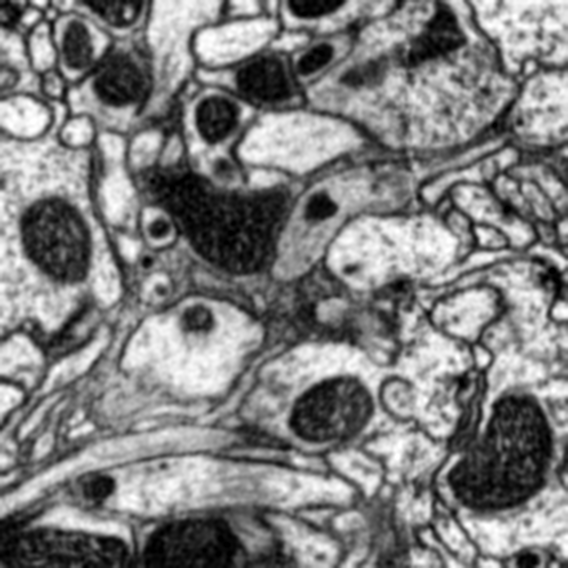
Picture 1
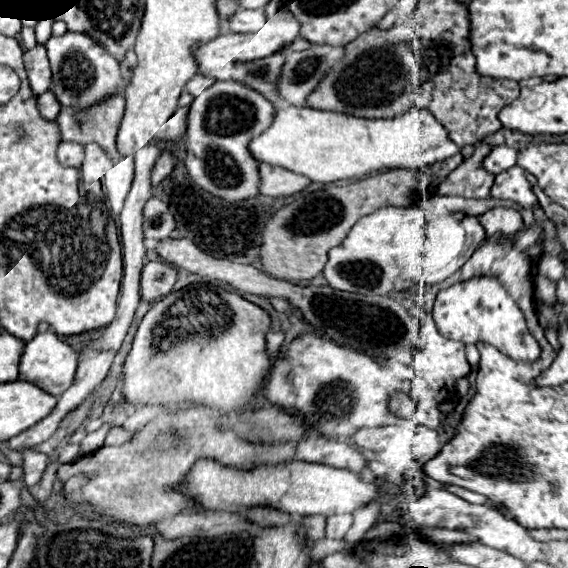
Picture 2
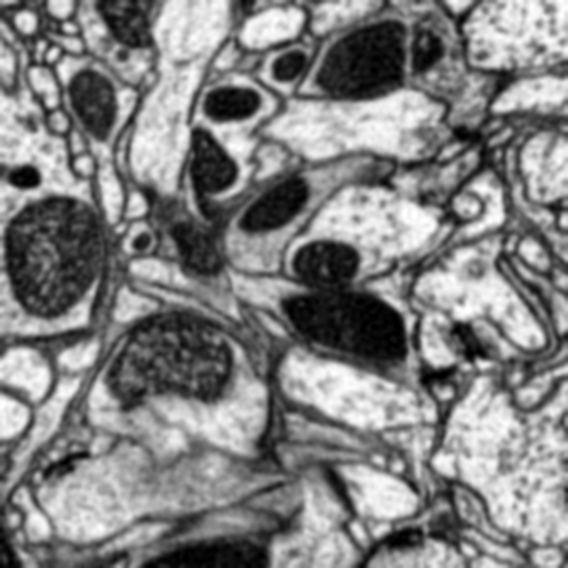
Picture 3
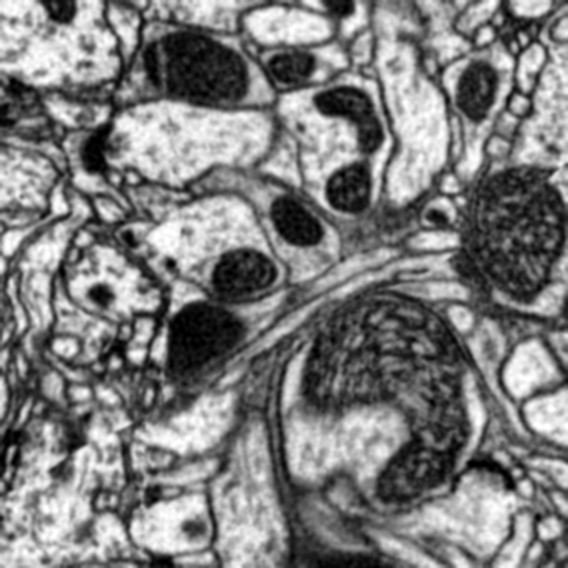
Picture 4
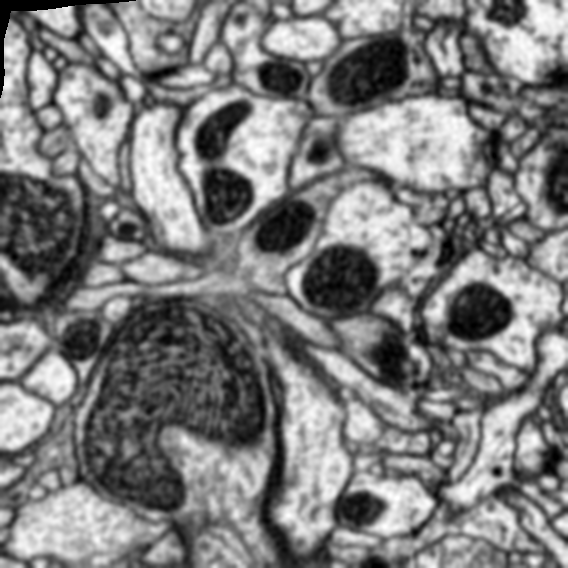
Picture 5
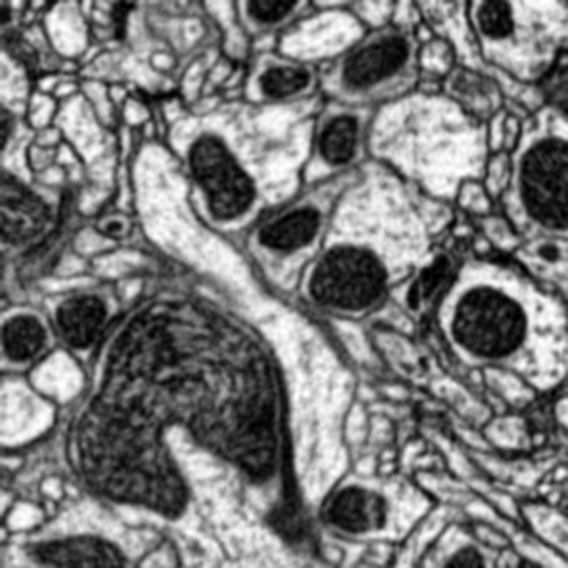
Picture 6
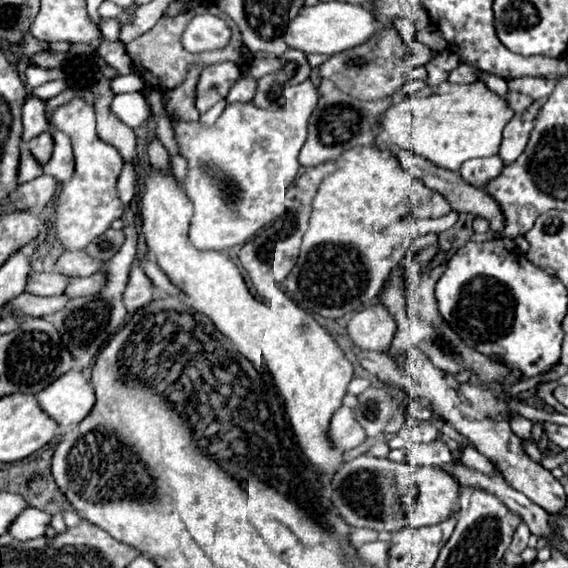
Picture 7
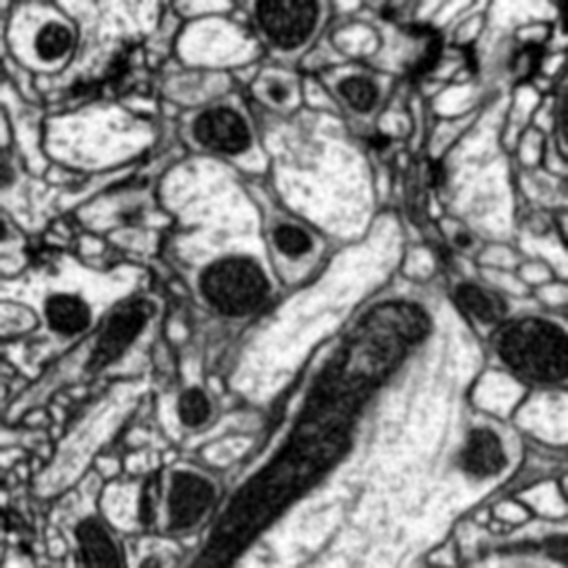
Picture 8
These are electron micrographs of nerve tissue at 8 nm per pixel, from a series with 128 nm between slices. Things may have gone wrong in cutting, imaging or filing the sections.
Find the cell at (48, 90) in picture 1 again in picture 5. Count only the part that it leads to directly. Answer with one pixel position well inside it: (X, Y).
(49, 119)

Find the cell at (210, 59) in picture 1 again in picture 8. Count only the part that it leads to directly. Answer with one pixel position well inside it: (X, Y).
(215, 43)

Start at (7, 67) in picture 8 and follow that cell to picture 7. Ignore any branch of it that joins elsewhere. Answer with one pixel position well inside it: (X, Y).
(540, 88)

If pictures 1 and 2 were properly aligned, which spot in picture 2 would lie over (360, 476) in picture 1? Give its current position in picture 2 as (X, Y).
(348, 470)

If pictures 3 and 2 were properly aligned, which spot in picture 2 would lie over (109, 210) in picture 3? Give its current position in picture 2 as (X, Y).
(114, 189)

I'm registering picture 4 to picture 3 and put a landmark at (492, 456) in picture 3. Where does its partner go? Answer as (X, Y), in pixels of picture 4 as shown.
(66, 478)

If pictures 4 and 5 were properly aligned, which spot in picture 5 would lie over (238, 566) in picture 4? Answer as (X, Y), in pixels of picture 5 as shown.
(312, 549)

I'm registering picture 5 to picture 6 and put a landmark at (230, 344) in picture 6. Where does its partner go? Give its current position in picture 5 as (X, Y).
(217, 342)

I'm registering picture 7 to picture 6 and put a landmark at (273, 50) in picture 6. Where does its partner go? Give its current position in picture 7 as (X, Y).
(270, 55)

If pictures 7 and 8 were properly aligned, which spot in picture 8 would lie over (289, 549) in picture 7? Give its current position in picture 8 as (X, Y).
(279, 555)

